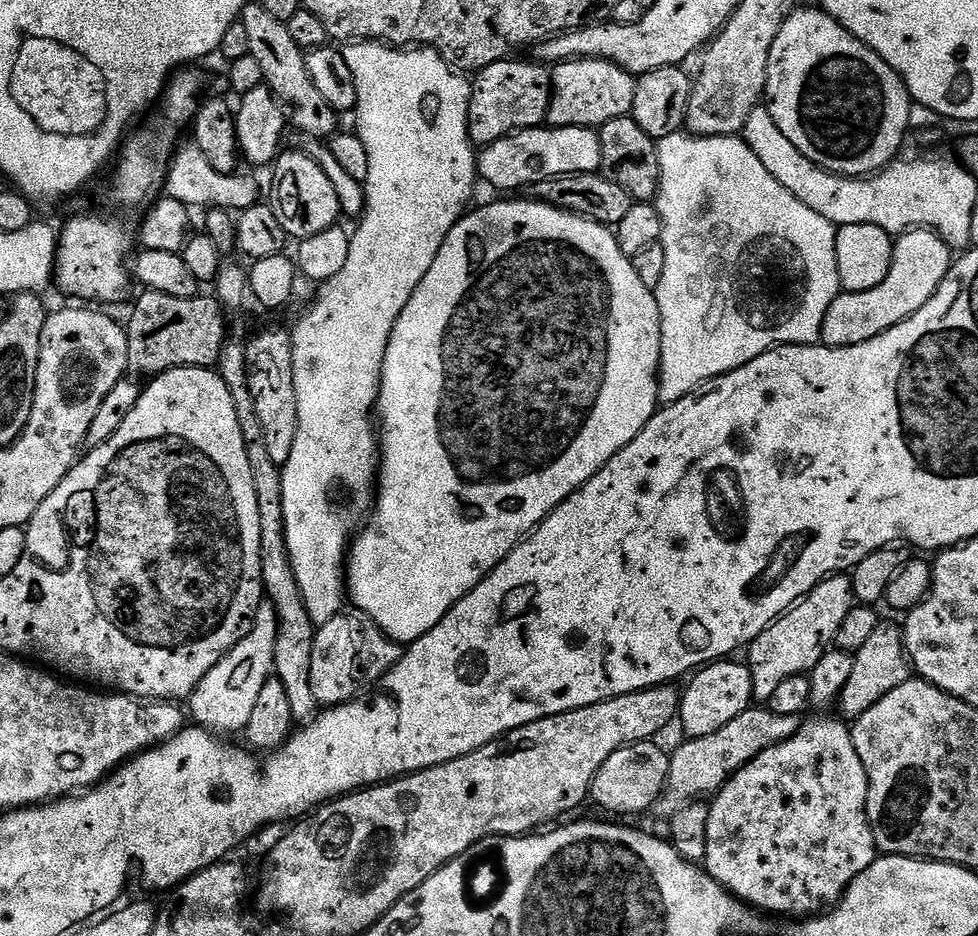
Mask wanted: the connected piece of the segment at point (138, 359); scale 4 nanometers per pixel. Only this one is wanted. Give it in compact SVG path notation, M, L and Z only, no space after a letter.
M151 290L141 293L132 308L132 317L126 320L126 358L133 377L151 378L171 368L215 369L219 365L230 332L224 325L225 309L215 295L197 294L187 300Z

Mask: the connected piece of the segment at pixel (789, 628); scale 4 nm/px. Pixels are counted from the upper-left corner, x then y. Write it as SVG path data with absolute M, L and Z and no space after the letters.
M851 575L828 576L770 627L762 630L762 634L758 634L758 638L754 638L746 648L746 663L752 675L753 701L768 701L785 678L812 673L814 666L818 666L821 658L835 645L842 621L856 603Z

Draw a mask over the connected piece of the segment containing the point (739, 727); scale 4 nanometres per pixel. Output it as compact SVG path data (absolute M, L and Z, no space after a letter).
M766 706L748 708L734 722L726 722L722 730L706 734L706 738L688 738L671 753L668 762L668 780L664 783L664 793L656 801L655 811L660 811L664 818L670 818L675 812L701 798L715 797L727 780L742 766L746 766L762 750L770 750L778 742L786 742L798 734L802 720L794 714L774 714Z

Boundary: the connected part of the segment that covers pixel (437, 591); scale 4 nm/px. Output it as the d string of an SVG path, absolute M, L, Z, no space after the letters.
M516 198L500 199L504 200L498 201L497 204L488 204L485 208L478 209L477 212L469 211L461 216L460 221L448 231L442 246L438 250L438 258L434 258L434 266L430 266L426 278L422 278L418 290L414 290L410 302L406 302L402 314L396 319L396 325L390 334L388 349L384 355L384 369L380 371L378 491L370 519L361 527L358 535L353 539L346 557L346 592L351 603L353 600L356 603L353 605L359 611L367 614L391 640L396 641L401 646L413 644L415 640L421 640L426 633L434 630L434 626L438 626L438 622L442 622L444 615L463 596L473 592L518 547L521 540L535 529L536 525L542 523L563 500L579 492L583 484L590 482L590 478L594 478L594 474L598 474L598 470L602 470L602 466L606 466L606 462L610 462L610 458L614 458L614 454L621 452L648 425L650 418L656 415L660 404L660 311L658 310L656 294L653 289L644 285L642 278L638 278L638 270L634 270L630 257L622 254L622 250L616 241L615 231L607 224L599 224L593 220L575 216L573 212L563 212L560 208L555 208L549 204L533 202L531 199L528 199L529 201L512 200Z

